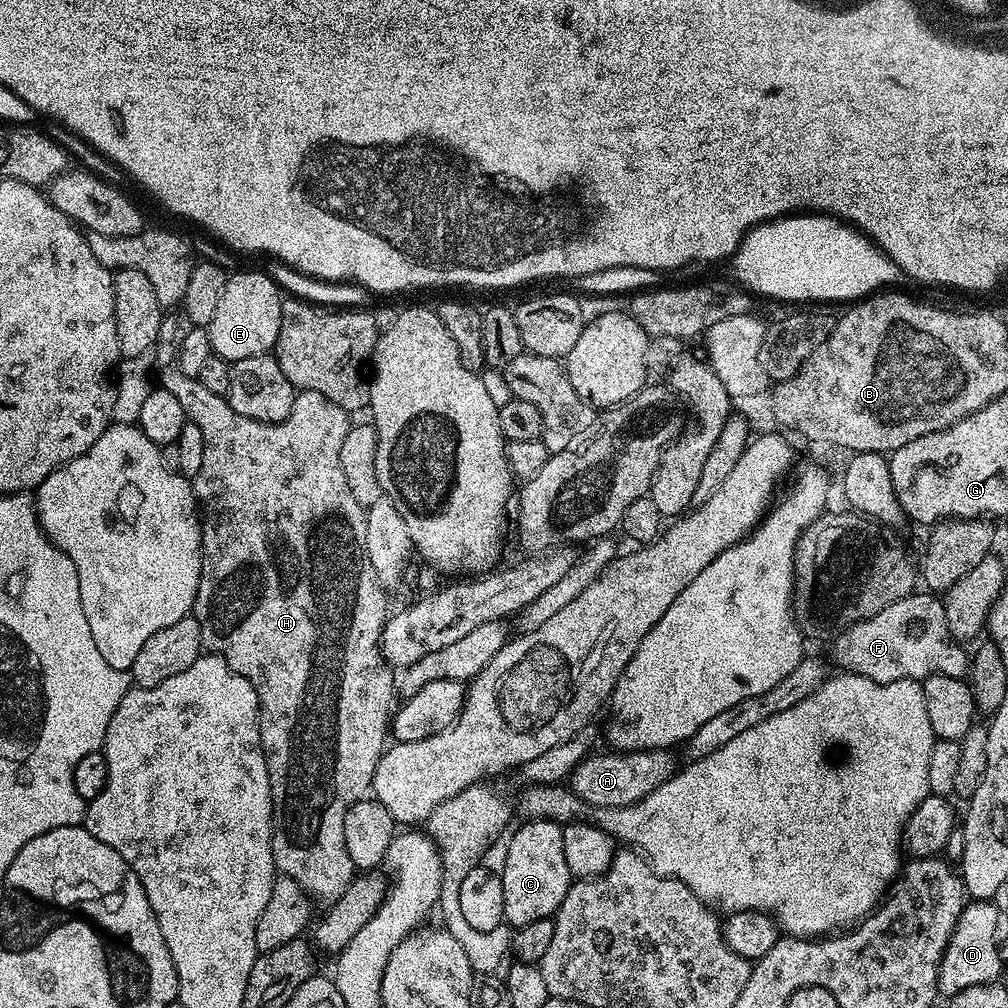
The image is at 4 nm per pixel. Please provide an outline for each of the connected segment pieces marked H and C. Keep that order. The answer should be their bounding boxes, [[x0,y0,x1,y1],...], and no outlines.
[[158,363,394,906],[498,818,574,929]]

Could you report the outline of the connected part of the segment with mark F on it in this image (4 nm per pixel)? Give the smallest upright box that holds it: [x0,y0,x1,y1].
[831,590,970,684]

